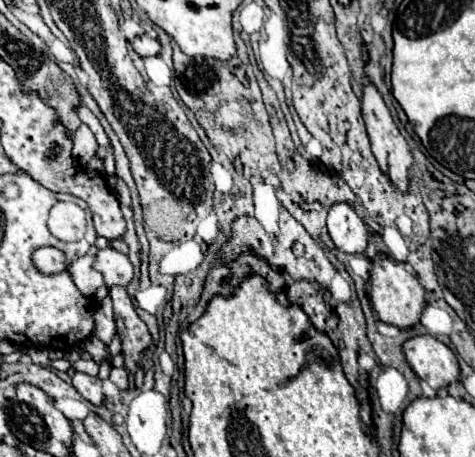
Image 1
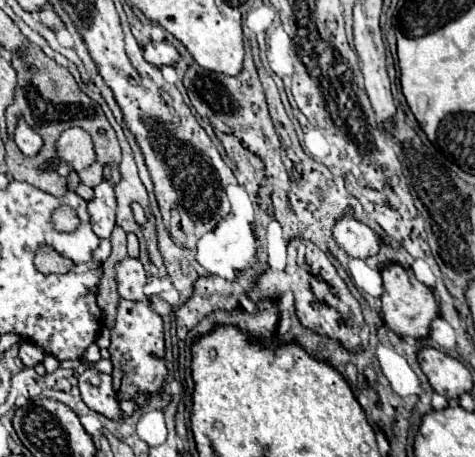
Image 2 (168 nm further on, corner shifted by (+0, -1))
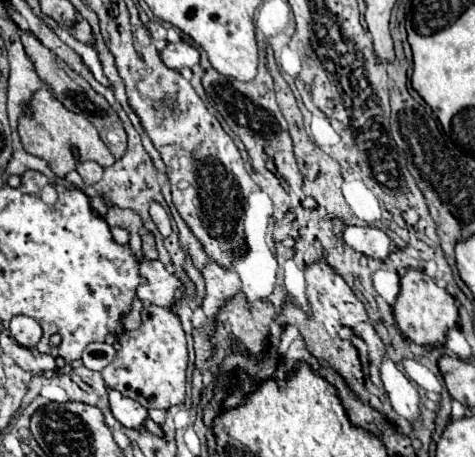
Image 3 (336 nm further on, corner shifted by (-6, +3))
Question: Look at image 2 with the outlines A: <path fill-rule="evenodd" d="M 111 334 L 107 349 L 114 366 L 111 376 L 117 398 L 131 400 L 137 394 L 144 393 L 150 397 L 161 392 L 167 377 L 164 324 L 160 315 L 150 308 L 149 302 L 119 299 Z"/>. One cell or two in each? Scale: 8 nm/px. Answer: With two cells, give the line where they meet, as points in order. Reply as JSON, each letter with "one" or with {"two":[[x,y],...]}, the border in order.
{"A":"one"}

